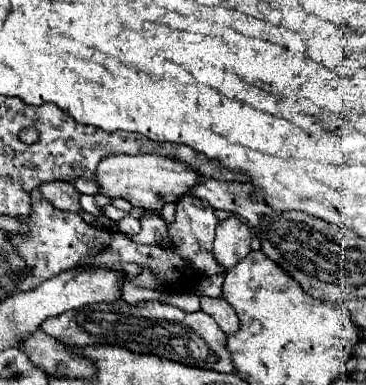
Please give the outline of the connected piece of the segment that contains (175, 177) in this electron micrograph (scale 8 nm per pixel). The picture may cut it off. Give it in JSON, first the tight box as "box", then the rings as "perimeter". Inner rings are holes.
{"box":[95,155,201,211],"perimeter":[[[109,155],[105,157],[95,171],[95,181],[99,183],[99,193],[107,195],[109,199],[121,197],[129,201],[133,207],[161,211],[165,203],[171,203],[187,193],[193,183],[199,183],[201,175],[187,167],[181,161],[161,157],[161,155]]]}

